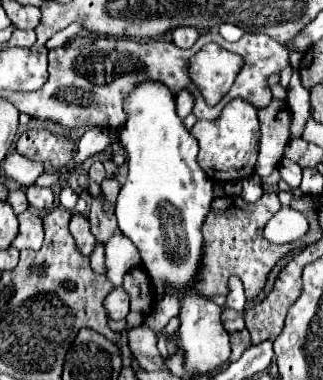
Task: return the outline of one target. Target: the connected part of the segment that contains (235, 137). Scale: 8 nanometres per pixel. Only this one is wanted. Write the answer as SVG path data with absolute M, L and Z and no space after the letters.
M231 100L221 116L213 122L197 120L197 124L191 128L191 136L199 142L199 166L203 172L217 184L225 182L241 182L253 174L257 154L259 154L259 120L257 110L247 104L245 100Z

